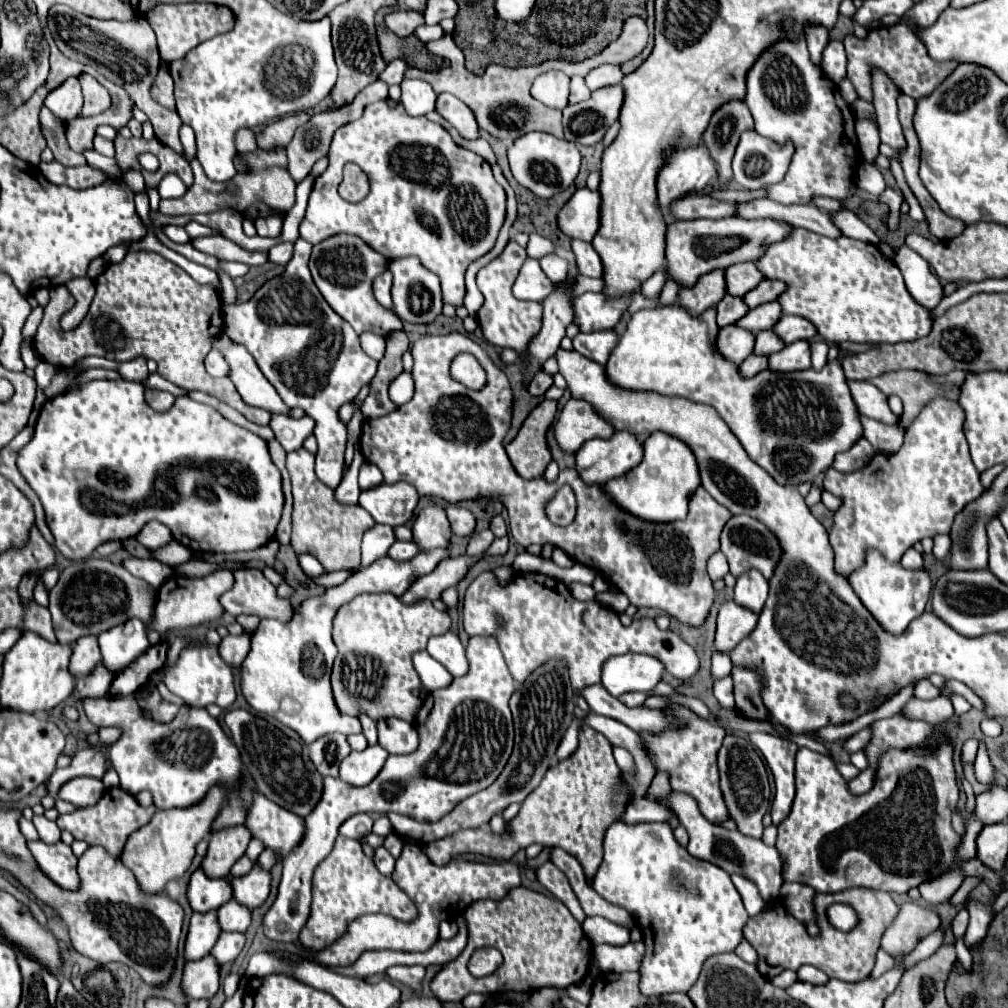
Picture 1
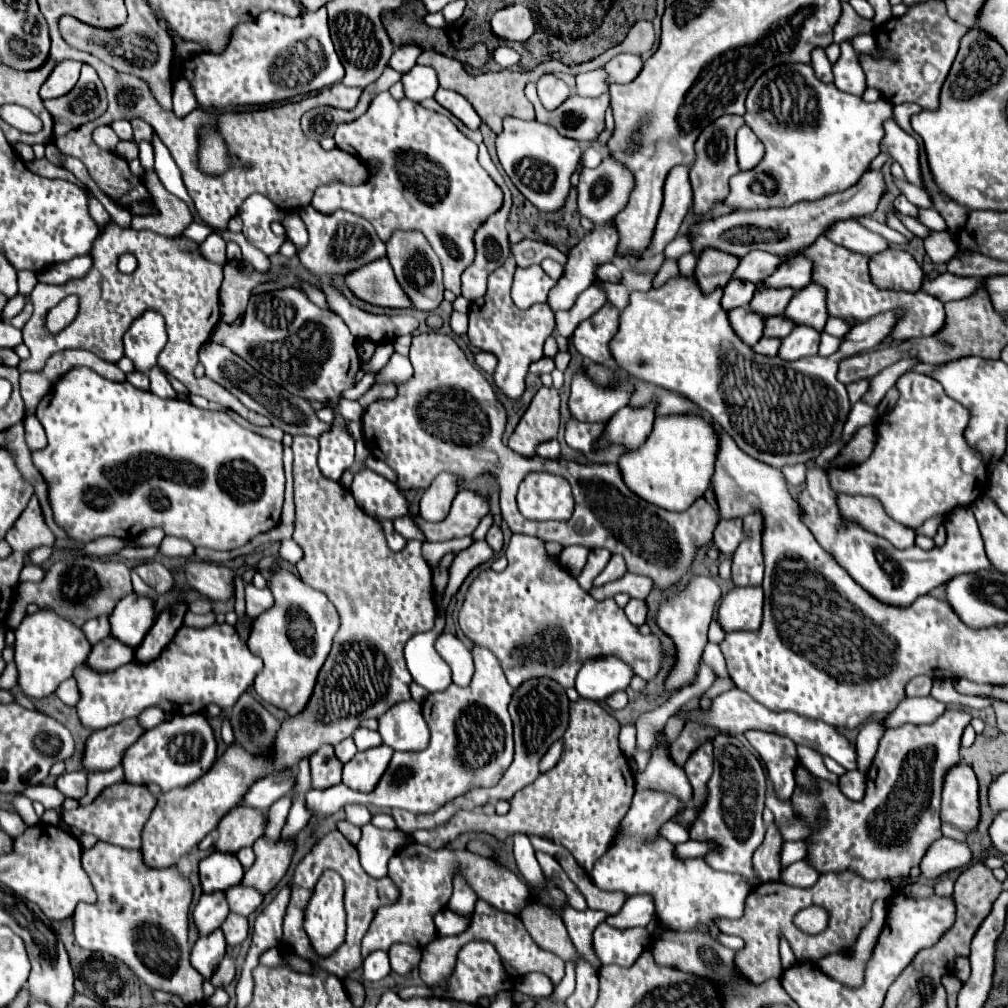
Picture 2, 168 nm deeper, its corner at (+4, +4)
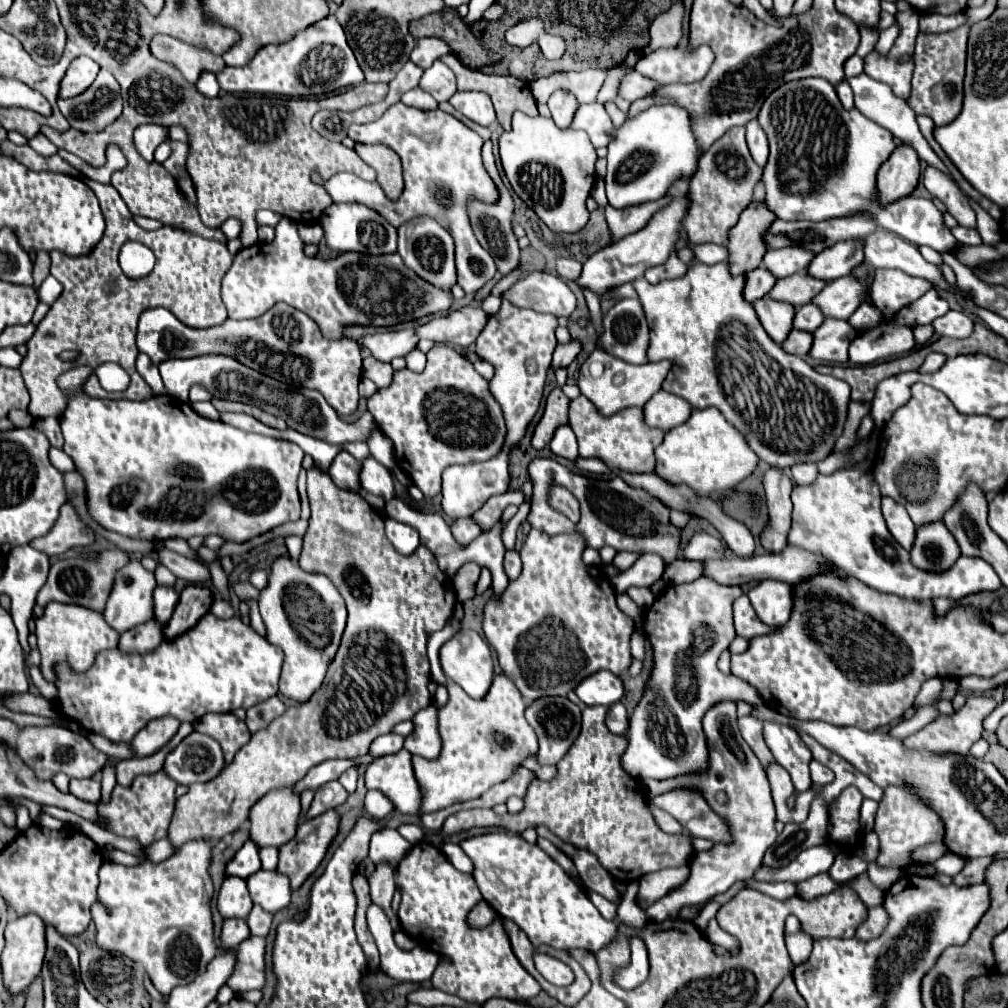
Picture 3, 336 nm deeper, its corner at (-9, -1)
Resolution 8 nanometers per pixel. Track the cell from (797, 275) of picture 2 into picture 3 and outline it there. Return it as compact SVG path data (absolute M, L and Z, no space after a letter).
M862 241L836 243L834 247L830 247L830 251L822 251L822 255L816 255L808 265L806 273L814 279L834 281L838 277L848 275L854 269L854 265L862 261Z

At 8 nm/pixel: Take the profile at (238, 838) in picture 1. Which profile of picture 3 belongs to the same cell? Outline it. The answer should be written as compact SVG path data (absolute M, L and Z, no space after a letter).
M288 789L270 791L250 809L250 841L258 847L282 847L296 833L300 797Z

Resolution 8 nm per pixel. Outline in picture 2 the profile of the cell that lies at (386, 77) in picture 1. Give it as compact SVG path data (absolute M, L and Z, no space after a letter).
M417 44L397 46L397 48L393 50L393 56L391 56L391 60L389 60L389 66L391 66L393 70L399 70L401 74L405 74L405 72L409 72L409 70L415 66L417 56L419 56L421 52L423 52L423 48L417 46Z

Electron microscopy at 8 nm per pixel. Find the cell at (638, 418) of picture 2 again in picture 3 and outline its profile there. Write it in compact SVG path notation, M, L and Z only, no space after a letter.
M658 391L658 395L654 395L654 399L650 399L650 403L646 403L644 407L644 423L666 433L684 423L690 417L690 411L692 407L690 403L686 403L686 399Z

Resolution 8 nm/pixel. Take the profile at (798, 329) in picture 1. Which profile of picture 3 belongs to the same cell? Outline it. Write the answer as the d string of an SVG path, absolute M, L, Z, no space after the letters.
M846 275L842 279L834 279L826 283L826 287L812 301L814 305L818 305L824 317L848 319L856 311L856 307L864 301L864 293L870 283L872 277L866 281L858 281Z

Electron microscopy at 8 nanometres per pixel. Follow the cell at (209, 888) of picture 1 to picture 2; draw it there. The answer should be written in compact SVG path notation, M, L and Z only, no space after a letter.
M213 852L199 864L199 876L203 892L229 890L231 886L241 884L243 866L231 852Z

